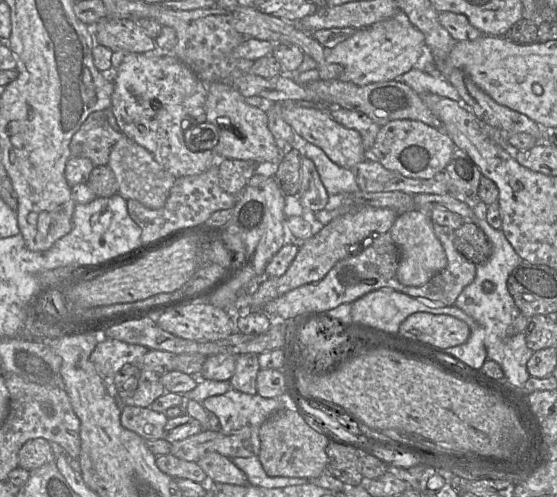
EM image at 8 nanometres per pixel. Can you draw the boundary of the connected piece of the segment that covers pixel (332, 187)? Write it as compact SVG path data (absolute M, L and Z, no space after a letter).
M300 141L301 156L310 158L319 173L320 179L330 196L351 194L359 191L354 171L338 166L325 152L308 141Z

